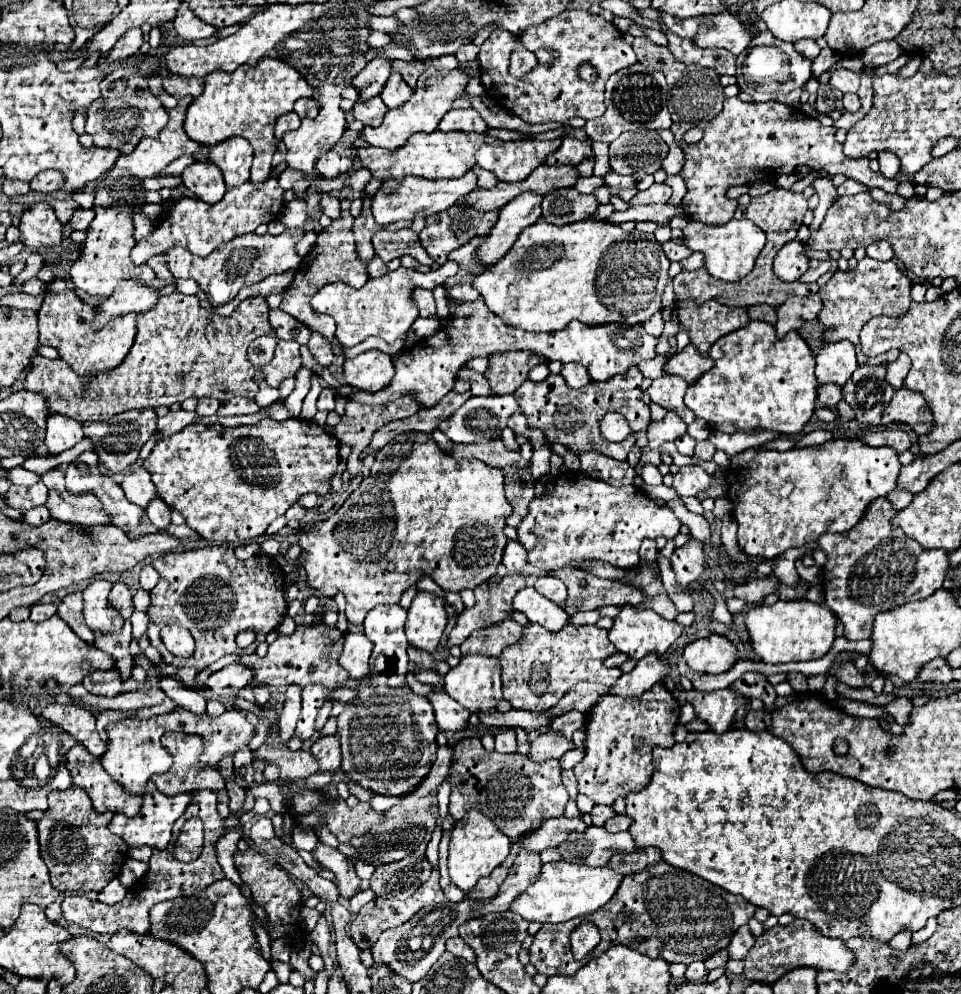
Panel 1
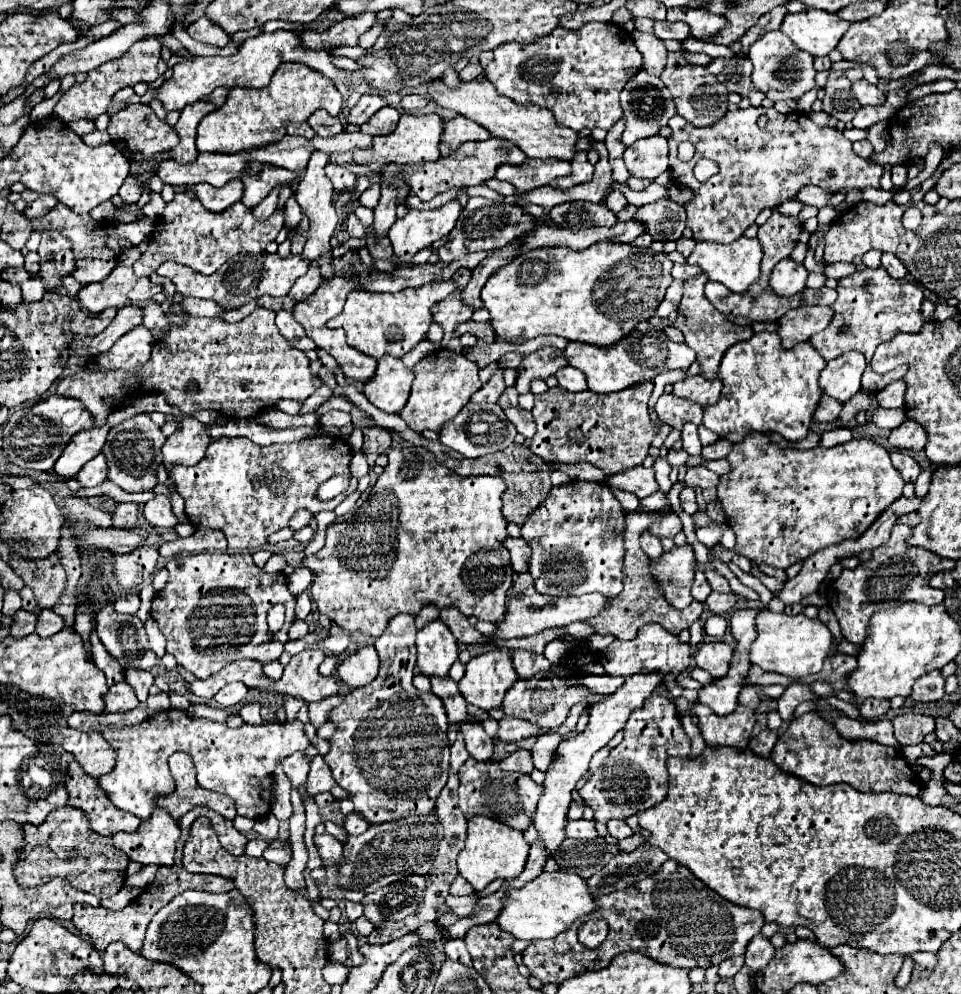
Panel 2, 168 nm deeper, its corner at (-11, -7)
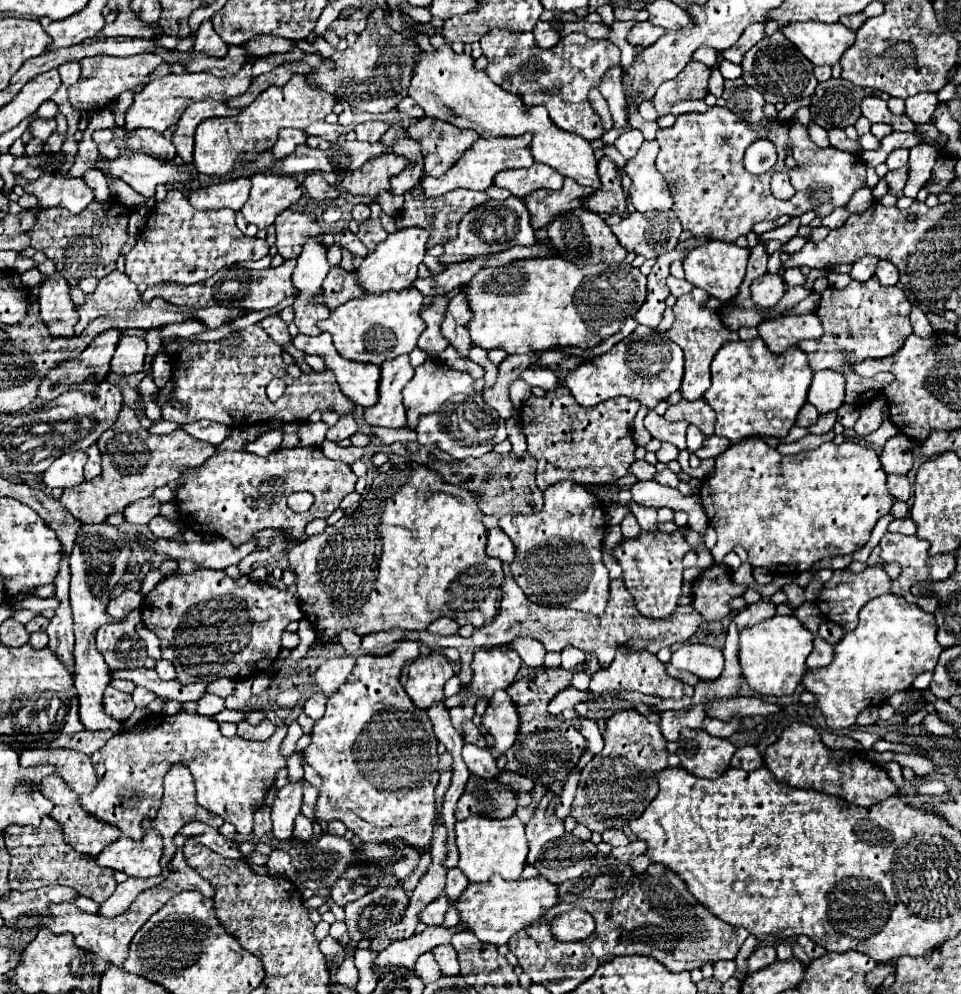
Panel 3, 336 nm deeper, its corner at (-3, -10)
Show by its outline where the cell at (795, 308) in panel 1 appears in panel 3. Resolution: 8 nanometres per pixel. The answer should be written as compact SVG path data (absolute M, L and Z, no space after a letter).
M813 313L777 317L761 323L757 331L773 353L783 353L801 339L819 339L823 335L821 321Z

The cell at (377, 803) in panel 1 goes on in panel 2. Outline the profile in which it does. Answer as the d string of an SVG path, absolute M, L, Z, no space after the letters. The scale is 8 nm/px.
M351 812L345 816L343 820L343 828L349 832L349 834L361 834L369 828L369 822L365 818L361 818L357 812Z

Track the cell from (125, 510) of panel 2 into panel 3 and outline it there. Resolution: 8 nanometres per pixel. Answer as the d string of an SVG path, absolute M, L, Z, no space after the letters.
M145 497L137 503L131 503L125 509L125 519L129 523L139 523L139 525L147 525L153 517L159 515L161 509L161 501L157 501L155 497Z

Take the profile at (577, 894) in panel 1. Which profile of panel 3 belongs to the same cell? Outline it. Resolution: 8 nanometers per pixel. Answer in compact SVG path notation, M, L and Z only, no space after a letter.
M493 875L485 883L469 883L469 887L459 895L459 899L451 901L451 905L459 911L461 923L471 933L475 933L479 941L497 947L505 945L515 931L521 931L521 927L529 927L529 923L539 921L539 915L553 907L553 903L559 903L557 885L549 883L541 875L517 881L505 881L503 877Z

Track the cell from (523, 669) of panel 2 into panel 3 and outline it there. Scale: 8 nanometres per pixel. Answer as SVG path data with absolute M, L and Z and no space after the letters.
M543 669L537 671L533 679L519 679L513 683L513 687L507 689L511 701L517 707L519 713L519 735L517 741L509 751L497 757L497 767L501 771L513 771L523 773L527 777L533 777L535 783L541 783L543 787L549 787L553 783L563 783L563 777L579 763L581 755L587 749L585 737L577 731L573 737L559 737L563 735L563 725L547 713L549 701L565 687L571 685L573 673L565 669Z

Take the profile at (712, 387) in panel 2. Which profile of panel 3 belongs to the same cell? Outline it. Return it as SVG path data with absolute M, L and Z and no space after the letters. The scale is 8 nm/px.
M699 399L697 403L679 401L677 405L669 405L665 419L667 421L687 421L689 425L699 427L699 431L705 437L711 437L715 429L715 411L703 399Z

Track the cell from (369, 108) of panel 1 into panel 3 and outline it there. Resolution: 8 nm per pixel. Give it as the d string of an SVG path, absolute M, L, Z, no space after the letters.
M367 121L367 123L359 123L355 127L357 139L359 141L369 141L369 143L377 143L385 133L387 133L389 125L381 123L381 121Z

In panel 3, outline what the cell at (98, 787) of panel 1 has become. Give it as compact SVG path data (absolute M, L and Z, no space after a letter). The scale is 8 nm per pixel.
M49 775L41 781L41 793L51 799L55 803L53 811L51 811L51 817L61 825L63 829L63 839L65 843L69 843L75 851L83 853L83 855L89 855L89 857L97 857L105 845L117 841L121 837L121 831L117 831L117 827L109 827L109 823L101 823L97 819L93 819L91 815L85 815L85 811L81 811L81 803L79 803L79 797L73 795L73 791L69 791L67 783L59 777L59 775Z

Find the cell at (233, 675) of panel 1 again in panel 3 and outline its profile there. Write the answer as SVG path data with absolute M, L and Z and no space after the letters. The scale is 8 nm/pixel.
M203 695L199 701L197 701L197 713L199 715L207 715L207 717L213 717L217 715L219 711L225 709L225 701L217 695Z

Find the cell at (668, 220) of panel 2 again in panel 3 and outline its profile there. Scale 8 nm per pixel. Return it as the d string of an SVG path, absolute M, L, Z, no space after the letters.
M635 211L629 217L623 217L623 221L611 227L611 231L621 247L651 259L675 249L683 229L673 211Z

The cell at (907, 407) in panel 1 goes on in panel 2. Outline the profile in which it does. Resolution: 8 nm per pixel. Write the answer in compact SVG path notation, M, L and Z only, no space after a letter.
M907 418L901 426L891 430L889 444L893 448L907 448L907 450L923 450L927 444L927 432L925 428L917 422Z

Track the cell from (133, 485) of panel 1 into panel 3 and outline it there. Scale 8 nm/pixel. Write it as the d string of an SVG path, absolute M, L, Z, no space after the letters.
M157 515L151 523L149 523L149 529L155 537L159 539L173 539L177 535L177 521L169 521L165 519L163 515Z

